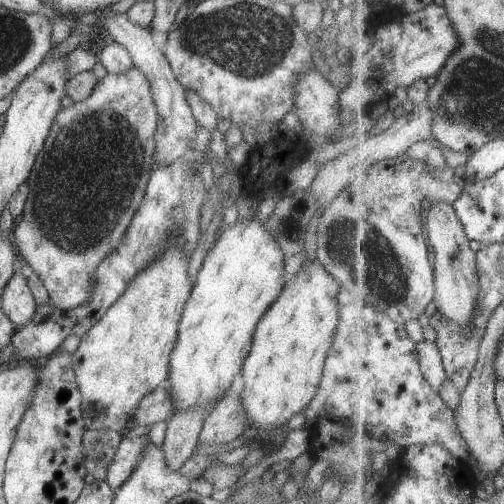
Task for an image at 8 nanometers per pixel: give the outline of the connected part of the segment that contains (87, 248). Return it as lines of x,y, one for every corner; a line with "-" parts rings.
135,66
127,73
107,73
82,101
60,108
33,161
25,184
28,188
21,220
13,230
15,250
45,287
59,311
83,304
94,289
94,270
122,241
125,229
139,206
152,168
154,132
158,116
150,84

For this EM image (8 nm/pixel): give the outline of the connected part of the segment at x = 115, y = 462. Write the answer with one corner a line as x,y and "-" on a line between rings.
133,437
132,439
122,438
113,453
111,462
107,465
105,481
112,491
131,474
142,450
149,441
147,438

